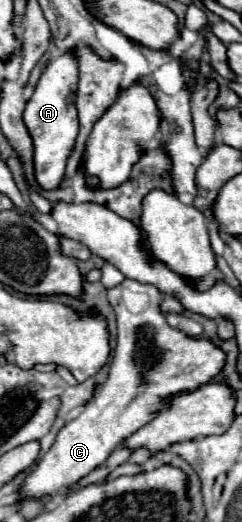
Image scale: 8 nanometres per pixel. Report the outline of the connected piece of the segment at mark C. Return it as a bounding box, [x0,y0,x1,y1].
[19,279,225,499]

